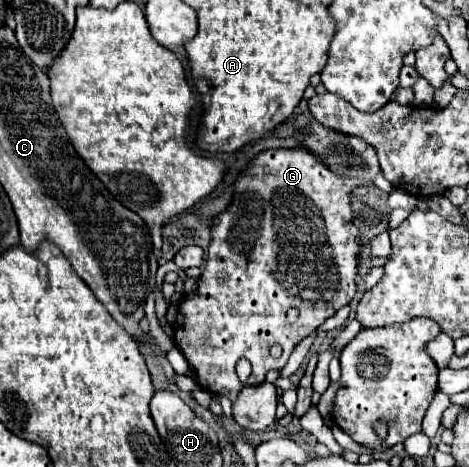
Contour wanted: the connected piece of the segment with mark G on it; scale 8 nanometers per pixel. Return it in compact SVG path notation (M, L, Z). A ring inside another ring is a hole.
M266 149L262 151L244 171L242 175L236 179L234 183L234 195L232 195L232 203L228 205L228 209L224 213L220 213L212 227L210 227L210 247L208 247L208 257L206 257L206 269L200 277L200 295L196 297L186 297L180 307L178 307L178 317L174 321L174 341L178 345L178 349L182 349L184 357L188 359L188 363L194 367L196 377L200 387L204 387L206 391L210 391L212 395L226 395L230 401L236 401L240 389L244 387L244 383L238 379L236 375L236 363L240 359L248 359L252 363L252 375L248 377L246 385L260 385L266 379L266 373L272 369L282 369L292 353L292 349L304 339L308 337L318 325L322 325L328 317L332 317L340 307L348 305L352 301L352 297L358 291L356 285L356 277L358 277L358 265L360 265L360 249L362 249L362 235L358 231L358 227L354 227L352 223L352 209L350 209L350 193L352 189L356 189L362 181L360 179L352 179L346 175L338 175L334 173L330 167L326 167L326 163L322 159L318 159L312 151L308 149ZM294 307L298 309L298 321L296 323L288 323L286 321L286 313L288 309ZM272 345L280 345L284 349L280 359L272 359L270 357L270 347Z

